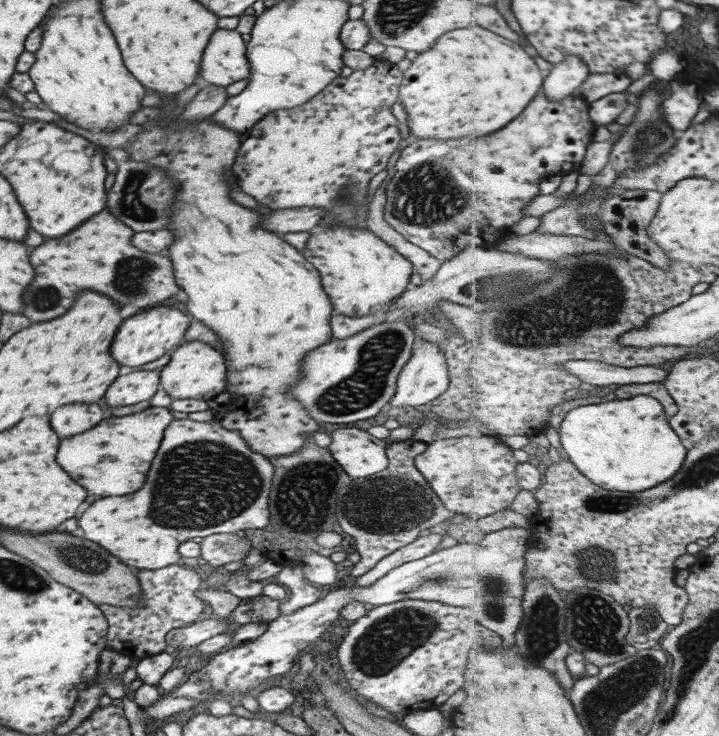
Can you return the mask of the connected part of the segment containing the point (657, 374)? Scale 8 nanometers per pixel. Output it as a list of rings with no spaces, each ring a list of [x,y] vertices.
[[[571,360],[566,362],[565,369],[569,373],[581,378],[582,382],[589,383],[590,385],[597,386],[597,388],[614,388],[619,385],[627,384],[649,384],[651,382],[665,382],[669,376],[669,368],[656,368],[655,366],[636,366],[624,367],[615,366],[606,362],[597,362],[592,360]]]

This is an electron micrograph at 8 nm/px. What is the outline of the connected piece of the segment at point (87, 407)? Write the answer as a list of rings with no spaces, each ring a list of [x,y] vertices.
[[[67,404],[49,416],[49,424],[59,438],[71,438],[89,428],[94,428],[103,420],[103,412],[98,404]]]

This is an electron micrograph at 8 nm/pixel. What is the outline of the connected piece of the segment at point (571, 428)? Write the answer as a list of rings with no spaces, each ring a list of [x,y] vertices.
[[[649,395],[575,407],[557,431],[569,460],[604,490],[643,492],[655,488],[671,480],[688,456],[664,404]]]

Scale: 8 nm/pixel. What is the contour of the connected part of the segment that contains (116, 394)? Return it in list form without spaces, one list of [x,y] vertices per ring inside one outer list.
[[[127,370],[129,374],[117,376],[103,394],[103,402],[113,408],[131,406],[149,400],[159,388],[158,372],[154,370]]]

